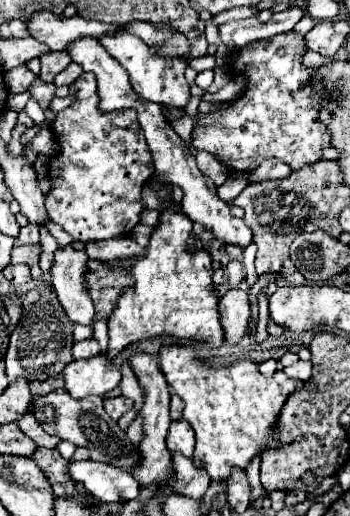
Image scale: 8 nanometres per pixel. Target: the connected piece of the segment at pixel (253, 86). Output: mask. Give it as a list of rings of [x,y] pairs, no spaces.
[[[291,40],[285,48],[277,48],[281,52],[263,52],[265,42],[253,42],[235,52],[229,60],[229,70],[233,74],[241,74],[247,78],[247,90],[235,100],[231,100],[225,108],[199,114],[197,126],[191,134],[193,146],[197,150],[205,150],[213,154],[217,160],[221,160],[229,170],[237,172],[251,172],[255,170],[263,160],[267,158],[279,158],[287,162],[293,170],[301,170],[303,166],[315,164],[321,160],[321,154],[327,146],[331,146],[331,132],[319,122],[319,102],[315,102],[315,90],[311,88],[311,78],[317,68],[307,68],[303,66],[303,56],[307,52],[305,42],[299,42],[303,46],[295,48],[291,46]]]

